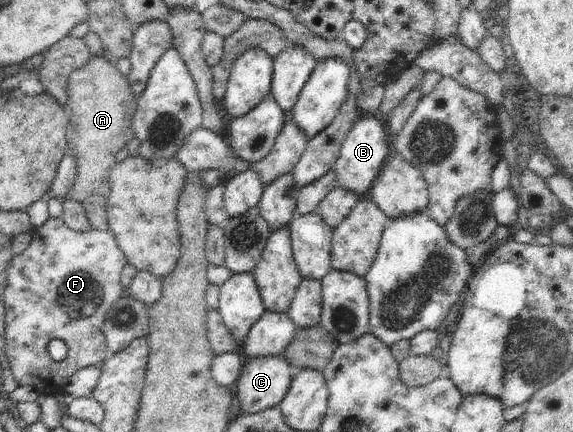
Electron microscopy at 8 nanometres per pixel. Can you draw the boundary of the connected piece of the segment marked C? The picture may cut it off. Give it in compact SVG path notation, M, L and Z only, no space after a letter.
M284 354L245 360L242 372L234 386L234 394L241 404L242 414L258 414L266 409L278 406L288 392L294 376L299 372L287 360Z

